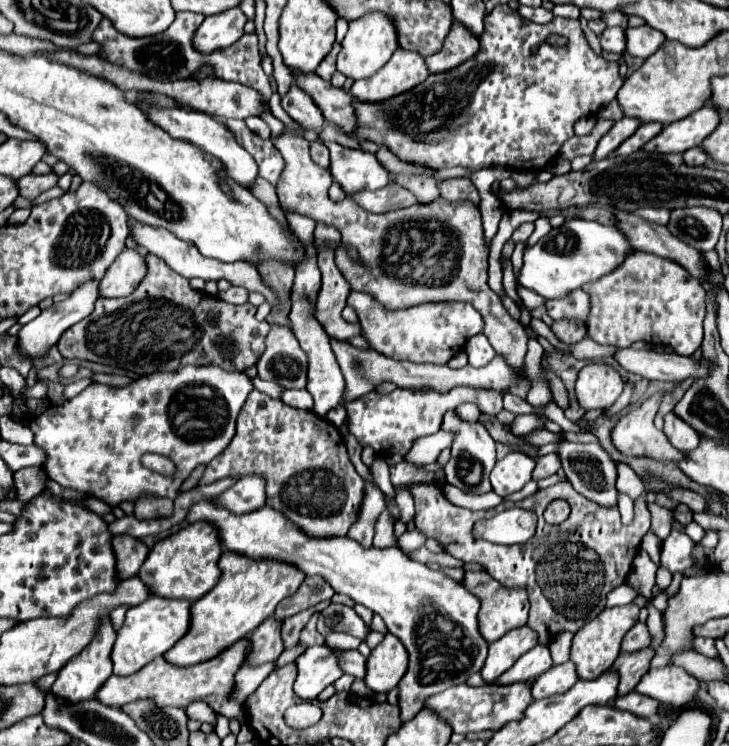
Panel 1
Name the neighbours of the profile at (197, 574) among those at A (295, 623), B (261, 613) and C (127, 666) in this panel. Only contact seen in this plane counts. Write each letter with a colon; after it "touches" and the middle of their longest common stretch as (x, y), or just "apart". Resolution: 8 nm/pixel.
A: apart
B: touches (217, 582)
C: touches (171, 598)

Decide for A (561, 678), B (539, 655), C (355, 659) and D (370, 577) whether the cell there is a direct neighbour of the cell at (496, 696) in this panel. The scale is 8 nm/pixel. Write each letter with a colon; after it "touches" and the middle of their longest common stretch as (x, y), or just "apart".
A: touches (531, 692)
B: touches (510, 683)
C: apart
D: touches (442, 691)

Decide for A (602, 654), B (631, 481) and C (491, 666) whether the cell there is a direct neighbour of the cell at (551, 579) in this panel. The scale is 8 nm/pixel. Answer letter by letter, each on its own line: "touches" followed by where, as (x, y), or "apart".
A: touches (591, 620)
B: touches (639, 497)
C: touches (535, 631)

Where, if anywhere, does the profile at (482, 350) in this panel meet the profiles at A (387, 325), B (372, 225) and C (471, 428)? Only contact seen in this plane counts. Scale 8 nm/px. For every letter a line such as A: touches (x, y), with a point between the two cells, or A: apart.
A: touches (469, 339)
B: touches (489, 343)
C: apart

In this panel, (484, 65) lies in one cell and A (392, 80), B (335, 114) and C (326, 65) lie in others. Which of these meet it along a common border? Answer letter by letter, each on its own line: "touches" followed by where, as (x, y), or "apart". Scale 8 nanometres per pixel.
A: touches (394, 95)
B: touches (356, 117)
C: apart

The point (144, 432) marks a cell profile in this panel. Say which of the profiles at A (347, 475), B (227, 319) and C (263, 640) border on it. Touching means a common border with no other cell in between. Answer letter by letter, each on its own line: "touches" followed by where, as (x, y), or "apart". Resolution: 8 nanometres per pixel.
A: touches (234, 431)
B: touches (190, 364)
C: apart

